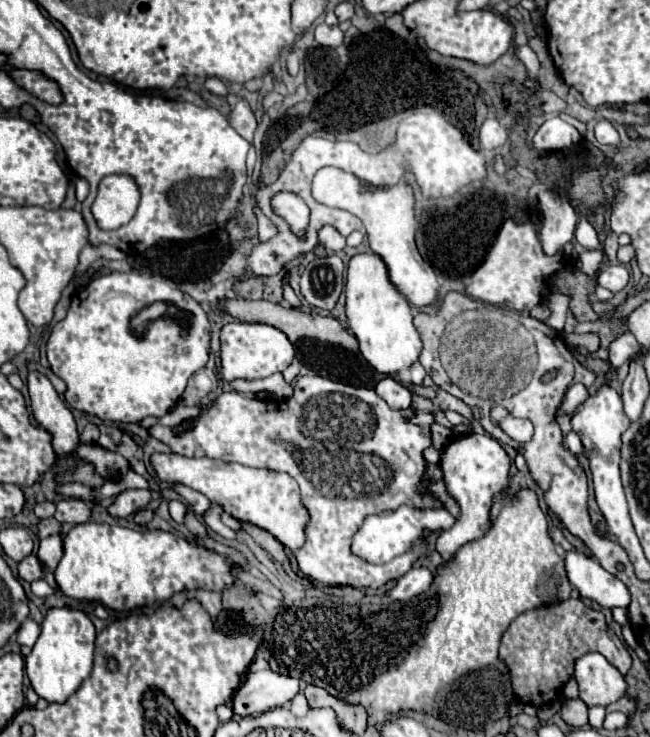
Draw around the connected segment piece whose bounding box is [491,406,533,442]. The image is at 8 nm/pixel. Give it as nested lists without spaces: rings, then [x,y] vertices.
[[[494,406],[491,410],[492,420],[513,440],[518,442],[527,442],[533,436],[533,424],[531,420],[523,420],[523,418],[513,418],[512,416],[504,416],[502,418],[502,408]]]

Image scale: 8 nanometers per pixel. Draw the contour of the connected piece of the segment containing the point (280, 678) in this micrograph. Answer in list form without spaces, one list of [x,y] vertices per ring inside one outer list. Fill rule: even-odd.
[[[271,670],[251,672],[233,696],[233,712],[237,716],[257,716],[271,708],[285,706],[297,692],[299,680],[293,676]]]

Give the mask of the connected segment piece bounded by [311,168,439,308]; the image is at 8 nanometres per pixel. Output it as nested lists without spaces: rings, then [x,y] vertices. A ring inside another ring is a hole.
[[[321,168],[313,178],[311,192],[319,204],[325,204],[329,208],[347,210],[363,222],[363,226],[367,230],[371,252],[377,254],[385,262],[391,284],[411,306],[423,308],[423,306],[435,304],[437,294],[439,294],[437,276],[435,276],[431,264],[427,264],[421,258],[421,254],[417,252],[417,246],[415,246],[413,188],[407,184],[397,184],[391,188],[365,192],[365,190],[361,190],[361,186],[363,186],[363,182],[357,176],[349,176],[347,172],[337,170],[337,168]]]

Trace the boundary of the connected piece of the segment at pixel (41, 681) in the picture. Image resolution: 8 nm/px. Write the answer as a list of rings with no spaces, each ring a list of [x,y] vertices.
[[[51,608],[41,624],[41,634],[25,658],[25,674],[39,698],[51,704],[65,704],[81,682],[91,674],[95,648],[95,626],[85,612],[73,608]]]

